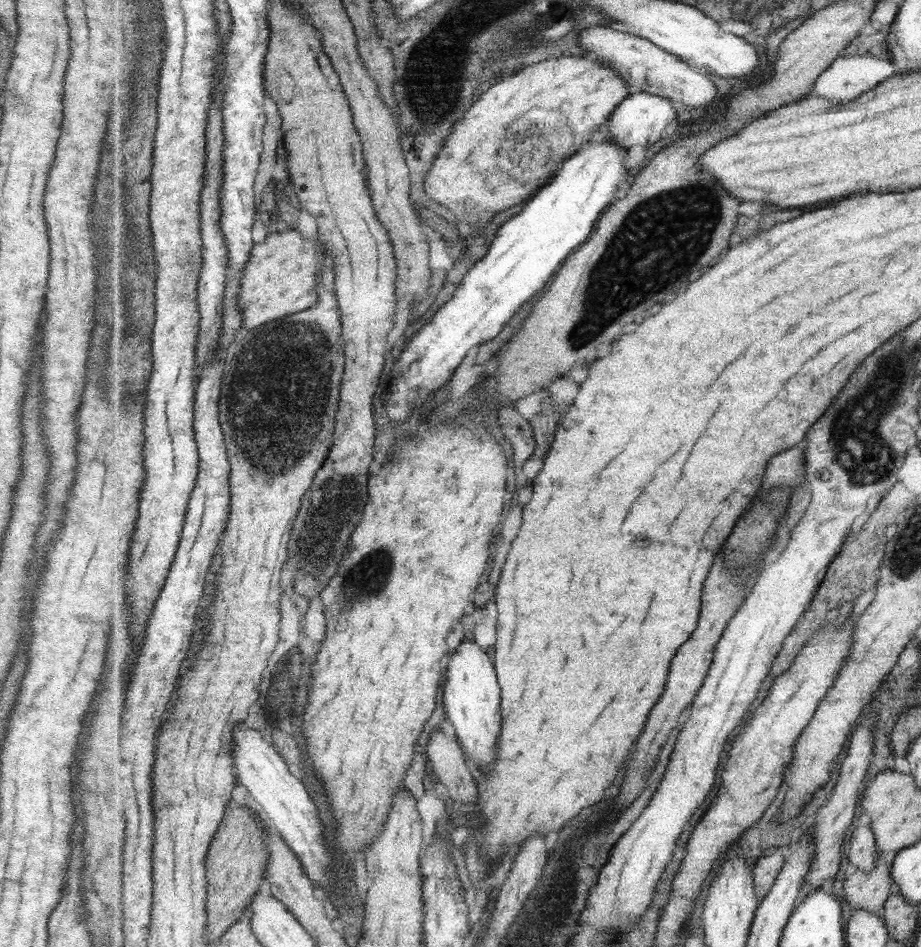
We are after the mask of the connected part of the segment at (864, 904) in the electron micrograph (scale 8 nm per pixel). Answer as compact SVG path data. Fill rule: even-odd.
M877 863L871 871L850 870L844 880L845 900L855 910L867 910L882 914L890 897L900 891L899 884L892 878L892 863Z

